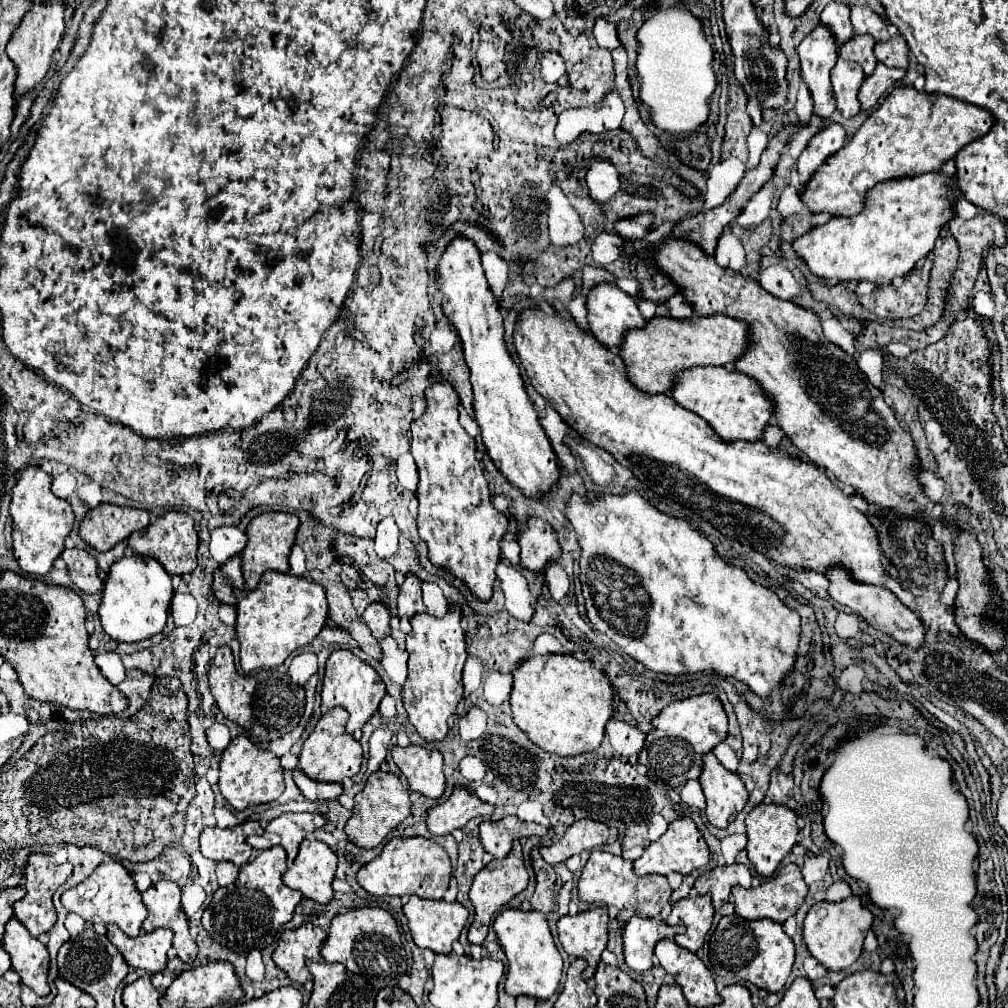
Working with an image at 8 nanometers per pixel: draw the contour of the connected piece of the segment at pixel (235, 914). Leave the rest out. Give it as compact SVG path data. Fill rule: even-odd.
M273 846L263 850L253 862L245 864L239 872L239 878L219 888L209 906L203 912L201 924L209 932L209 936L221 946L247 956L251 950L263 950L279 940L285 924L293 918L295 906L301 900L301 892L291 890L281 880L287 870L287 856L281 846Z

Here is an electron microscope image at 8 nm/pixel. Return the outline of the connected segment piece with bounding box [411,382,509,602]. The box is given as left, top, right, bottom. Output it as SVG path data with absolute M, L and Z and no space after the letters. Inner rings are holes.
M447 382L425 390L427 410L411 424L411 454L419 468L419 536L429 548L433 566L463 580L481 602L491 600L495 570L501 560L499 542L509 520L491 502L489 482L475 458L475 440L459 424L459 396Z

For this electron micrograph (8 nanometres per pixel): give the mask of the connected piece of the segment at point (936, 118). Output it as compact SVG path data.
M913 86L895 88L885 102L863 122L857 134L821 168L801 190L801 200L811 212L829 212L833 216L855 216L861 212L867 190L893 178L911 178L935 172L941 164L969 142L985 136L993 116L973 104L949 98L945 94L917 92Z

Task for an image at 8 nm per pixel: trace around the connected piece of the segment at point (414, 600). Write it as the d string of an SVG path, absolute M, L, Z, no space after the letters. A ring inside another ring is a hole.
M407 574L405 582L399 586L399 618L413 618L415 614L425 612L421 598L421 580L415 574Z

